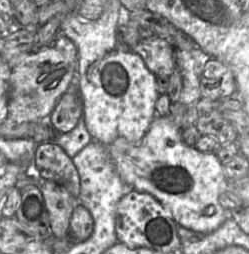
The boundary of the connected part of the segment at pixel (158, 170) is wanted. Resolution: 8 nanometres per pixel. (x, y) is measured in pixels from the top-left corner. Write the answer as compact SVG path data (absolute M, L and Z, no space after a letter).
M177 30L171 45L183 79L179 101L171 103L171 109L166 116L154 118L141 140L131 142L119 137L107 147L119 175L126 184L125 194L132 189L149 193L167 208L177 225L206 234L214 232L231 218L231 212L225 209L219 200L228 180L217 154L201 152L194 146L186 145L182 140L182 117L188 106L202 97L200 81L204 65L193 55L197 44L182 31Z

